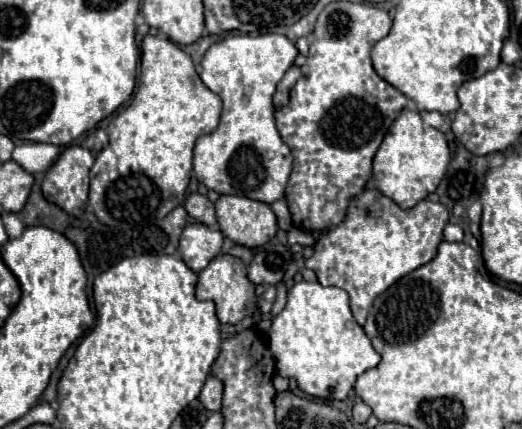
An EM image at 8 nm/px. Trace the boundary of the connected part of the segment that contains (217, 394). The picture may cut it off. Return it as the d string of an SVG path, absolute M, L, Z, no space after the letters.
M209 375L207 381L205 381L205 385L203 385L203 389L201 389L199 401L203 403L203 407L207 411L215 413L215 411L221 409L221 397L223 397L223 383L217 377Z

